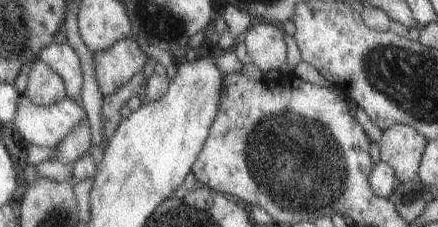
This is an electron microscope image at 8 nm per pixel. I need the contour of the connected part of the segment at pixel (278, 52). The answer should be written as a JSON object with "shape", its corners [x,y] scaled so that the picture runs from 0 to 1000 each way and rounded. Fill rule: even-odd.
{"shape":[[[587,88],[555,145],[557,203],[582,313],[635,308],[653,282],[648,141],[626,106]]]}

